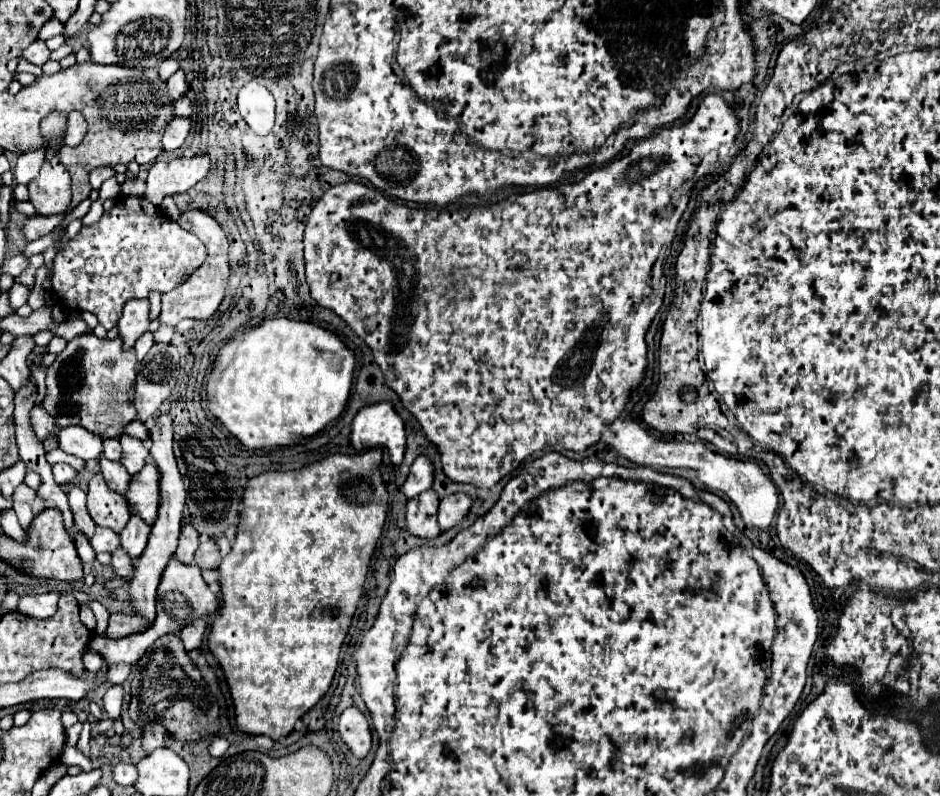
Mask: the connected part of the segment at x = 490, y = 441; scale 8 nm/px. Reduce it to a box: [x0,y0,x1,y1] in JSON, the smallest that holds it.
[305,95,739,489]

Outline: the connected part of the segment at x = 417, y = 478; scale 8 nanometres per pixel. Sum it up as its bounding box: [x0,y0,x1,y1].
[403,455,433,499]

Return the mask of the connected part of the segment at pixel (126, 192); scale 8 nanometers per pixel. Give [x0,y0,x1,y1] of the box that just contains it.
[119,178,146,197]

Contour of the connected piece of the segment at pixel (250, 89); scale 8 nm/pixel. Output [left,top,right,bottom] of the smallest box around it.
[237,79,275,135]

